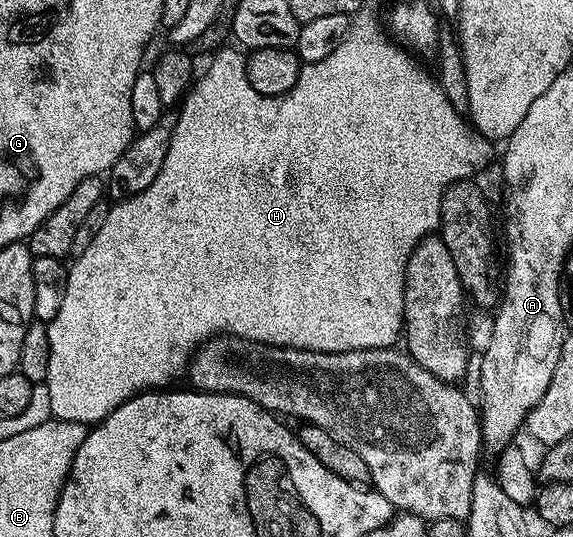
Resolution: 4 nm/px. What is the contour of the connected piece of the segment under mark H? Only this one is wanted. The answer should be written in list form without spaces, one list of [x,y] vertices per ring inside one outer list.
[[[355,23],[351,27],[350,35],[347,36],[346,41],[340,46],[336,46],[336,50],[332,50],[332,54],[328,54],[328,58],[320,58],[320,62],[305,65],[300,78],[296,82],[296,86],[292,91],[283,96],[265,96],[264,94],[260,94],[260,90],[256,90],[256,86],[252,86],[252,82],[248,78],[248,70],[246,69],[247,57],[245,55],[241,56],[237,52],[237,50],[239,51],[237,47],[234,47],[234,49],[230,48],[231,46],[226,46],[213,53],[212,59],[214,61],[207,66],[206,73],[203,76],[201,73],[200,79],[193,85],[192,91],[187,97],[186,102],[188,104],[180,116],[178,126],[176,124],[173,129],[168,148],[168,158],[164,158],[164,166],[160,166],[160,174],[156,174],[156,182],[152,182],[152,186],[148,186],[148,190],[144,190],[140,194],[119,199],[119,204],[111,210],[106,221],[99,228],[98,233],[87,242],[86,249],[79,254],[78,261],[75,262],[72,272],[69,271],[62,305],[52,322],[52,327],[49,329],[50,357],[44,389],[50,395],[49,415],[53,419],[94,424],[104,419],[108,414],[112,414],[112,410],[116,410],[116,406],[120,406],[125,400],[138,395],[140,392],[162,390],[167,386],[173,385],[170,383],[181,372],[183,375],[187,371],[196,349],[206,343],[210,337],[219,335],[221,332],[232,336],[243,336],[246,340],[255,340],[261,344],[271,344],[272,346],[280,346],[281,348],[299,348],[300,350],[308,350],[309,352],[347,352],[348,350],[368,350],[369,348],[392,348],[399,343],[400,337],[404,332],[404,282],[406,281],[406,267],[410,261],[410,256],[425,236],[439,231],[441,199],[444,198],[445,192],[458,180],[473,177],[475,175],[473,173],[474,168],[482,168],[489,162],[492,144],[491,141],[485,138],[475,138],[472,135],[472,128],[468,123],[467,117],[451,102],[441,83],[435,77],[433,80],[413,60],[415,57],[405,47],[399,46],[397,43],[394,43],[395,45],[389,44],[386,41],[387,33],[385,31],[383,32],[374,24]]]

